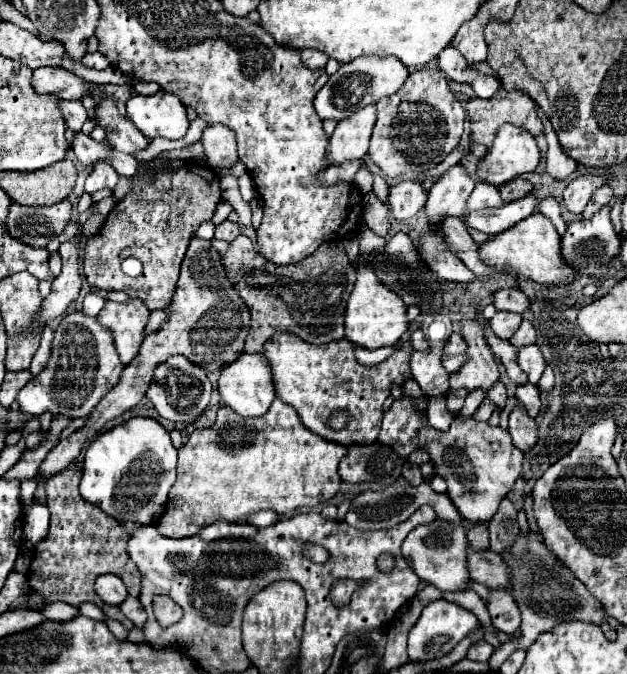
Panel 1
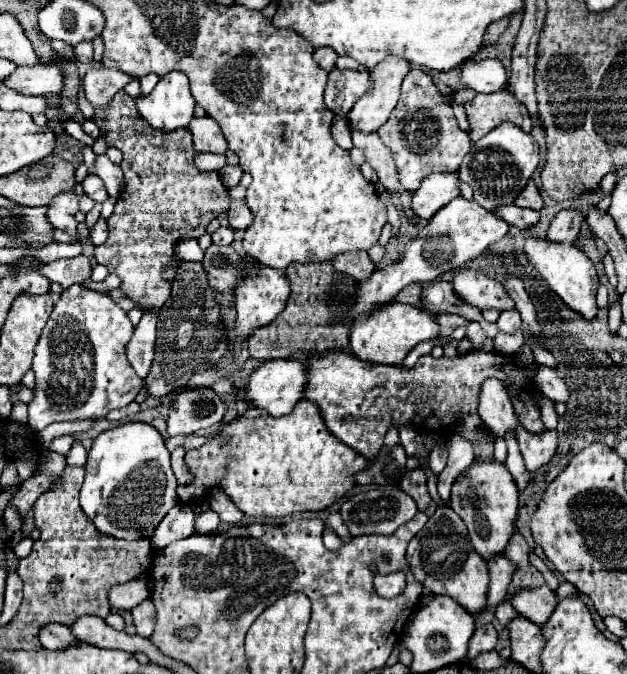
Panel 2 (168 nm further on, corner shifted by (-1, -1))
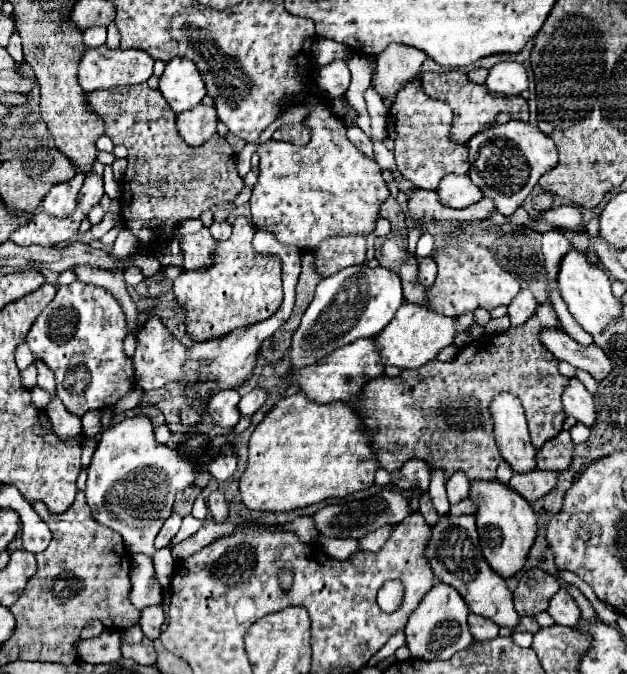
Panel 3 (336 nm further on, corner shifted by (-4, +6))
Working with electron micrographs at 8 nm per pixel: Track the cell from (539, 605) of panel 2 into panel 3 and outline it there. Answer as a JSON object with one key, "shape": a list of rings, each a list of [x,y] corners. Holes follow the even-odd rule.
{"shape":[[[560,589],[550,601],[548,601],[548,609],[546,613],[558,623],[558,625],[566,625],[566,627],[574,627],[574,623],[578,623],[580,619],[580,609],[574,603],[574,599]]]}

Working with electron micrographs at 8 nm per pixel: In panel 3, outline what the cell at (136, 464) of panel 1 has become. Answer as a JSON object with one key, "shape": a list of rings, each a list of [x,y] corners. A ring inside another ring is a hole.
{"shape":[[[138,415],[106,427],[100,435],[98,447],[88,467],[86,479],[86,503],[92,509],[98,523],[114,529],[122,535],[126,549],[132,555],[144,553],[152,557],[156,579],[162,585],[166,596],[163,609],[168,612],[170,585],[174,575],[175,560],[170,547],[156,549],[154,537],[158,535],[164,521],[172,515],[172,505],[178,493],[182,493],[198,475],[198,465],[182,459],[178,451],[162,445],[154,437],[154,425],[148,417]]]}

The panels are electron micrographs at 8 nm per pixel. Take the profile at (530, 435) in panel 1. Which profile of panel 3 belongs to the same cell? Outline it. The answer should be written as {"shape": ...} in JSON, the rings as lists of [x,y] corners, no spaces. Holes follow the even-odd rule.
{"shape":[[[560,431],[556,437],[548,439],[538,451],[536,451],[536,467],[538,469],[550,469],[560,471],[570,465],[572,455],[572,439],[568,431]]]}

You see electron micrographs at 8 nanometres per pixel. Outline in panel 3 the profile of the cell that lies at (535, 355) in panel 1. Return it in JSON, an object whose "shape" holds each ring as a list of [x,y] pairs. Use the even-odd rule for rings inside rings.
{"shape":[[[576,377],[568,379],[568,385],[562,391],[562,409],[566,415],[576,417],[584,425],[594,425],[596,411],[594,411],[594,399],[584,387],[584,383]]]}

